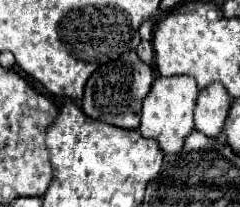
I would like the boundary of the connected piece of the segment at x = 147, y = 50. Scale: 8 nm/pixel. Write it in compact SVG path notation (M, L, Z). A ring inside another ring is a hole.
M141 42L141 48L137 48L137 56L139 56L145 64L153 66L155 54L153 54L153 46L151 46L151 42Z

